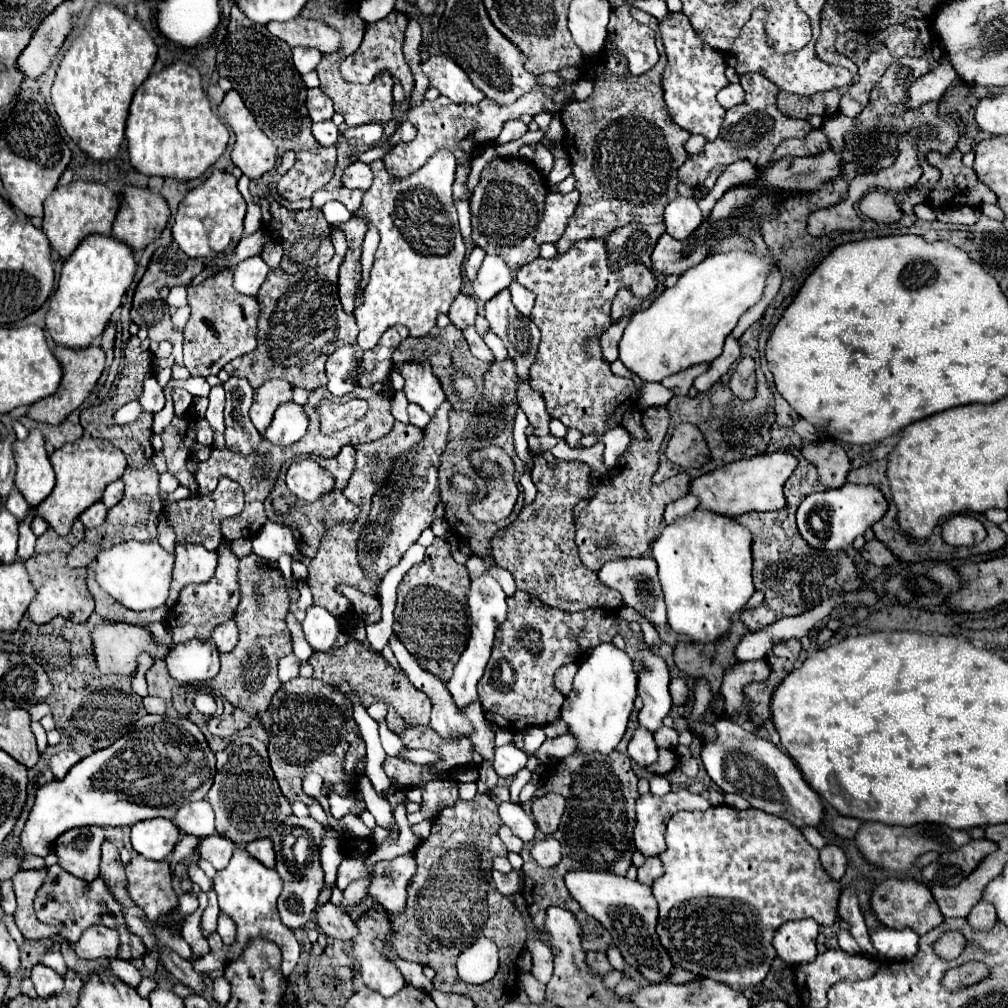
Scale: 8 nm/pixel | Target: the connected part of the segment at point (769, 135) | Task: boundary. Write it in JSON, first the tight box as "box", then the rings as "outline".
{"box":[678,74,812,186],"outline":[[[744,74],[742,76],[742,88],[746,92],[746,98],[740,106],[734,106],[730,110],[726,110],[720,134],[714,142],[706,142],[702,156],[688,156],[688,160],[678,168],[678,182],[686,184],[686,186],[700,186],[706,176],[710,174],[710,170],[714,166],[728,166],[736,160],[750,160],[754,166],[762,168],[768,164],[772,152],[776,150],[776,146],[784,140],[784,138],[803,139],[808,134],[808,130],[812,130],[805,120],[794,120],[784,116],[778,106],[776,106],[776,96],[778,96],[778,88],[764,76],[758,74]]]}

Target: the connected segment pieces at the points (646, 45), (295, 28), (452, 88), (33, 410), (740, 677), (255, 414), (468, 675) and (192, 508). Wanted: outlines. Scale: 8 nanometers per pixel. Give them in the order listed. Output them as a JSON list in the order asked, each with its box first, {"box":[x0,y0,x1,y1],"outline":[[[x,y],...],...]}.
[{"box":[605,6,658,76],"outline":[[[630,6],[612,10],[605,54],[610,55],[613,49],[620,50],[628,58],[628,70],[634,76],[648,72],[658,62],[654,32],[630,16]]]},{"box":[266,16,340,54],"outline":[[[296,16],[288,22],[270,22],[266,28],[290,46],[308,46],[320,50],[322,54],[334,52],[336,44],[340,44],[340,36],[336,36],[332,28],[328,28],[326,24],[304,20],[302,16]]]},{"box":[422,56,484,104],"outline":[[[430,56],[422,62],[422,72],[428,76],[430,86],[438,88],[442,96],[448,96],[452,102],[468,102],[476,104],[484,100],[484,92],[480,92],[468,78],[468,74],[448,56]]]},{"box":[26,346,106,424],"outline":[[[52,346],[52,352],[54,352],[56,360],[62,366],[62,382],[60,382],[56,394],[52,394],[48,398],[42,398],[42,400],[34,402],[32,406],[28,406],[26,416],[36,420],[36,422],[60,424],[66,416],[70,416],[88,398],[88,394],[92,392],[94,384],[98,382],[102,370],[104,370],[106,356],[104,356],[102,348],[98,348],[98,346],[88,346],[88,348],[82,348],[82,350],[70,350],[70,348],[64,348],[64,346]]]},{"box":[720,660,770,716],"outline":[[[766,660],[740,662],[740,664],[730,666],[724,672],[720,692],[726,698],[726,716],[736,716],[736,712],[740,710],[742,700],[744,700],[744,694],[742,694],[744,684],[762,682],[764,678],[768,678],[768,672],[770,672],[770,668],[768,668]]]},{"box":[250,380,292,434],"outline":[[[268,380],[258,390],[254,390],[250,418],[260,434],[264,434],[270,426],[276,408],[288,400],[292,400],[292,386],[286,380]]]},{"box":[446,576,506,712],"outline":[[[480,576],[480,578],[472,580],[472,584],[470,584],[468,606],[472,610],[472,634],[470,634],[470,640],[468,640],[468,646],[466,646],[464,654],[460,656],[458,664],[454,666],[454,674],[452,674],[450,682],[446,684],[450,696],[454,698],[454,704],[456,704],[458,712],[462,712],[468,704],[478,700],[476,684],[478,684],[480,676],[484,674],[484,666],[486,666],[490,650],[492,650],[494,632],[506,620],[506,594],[504,594],[504,590],[500,588],[500,584],[494,578]]]},{"box":[168,478,244,550],"outline":[[[220,478],[218,486],[212,494],[208,496],[198,496],[198,498],[186,498],[180,502],[174,502],[168,510],[168,520],[176,532],[176,540],[184,542],[196,542],[202,544],[206,550],[216,550],[222,542],[222,532],[220,532],[220,522],[228,516],[238,514],[244,508],[244,492],[240,484],[236,484],[230,478]]]}]

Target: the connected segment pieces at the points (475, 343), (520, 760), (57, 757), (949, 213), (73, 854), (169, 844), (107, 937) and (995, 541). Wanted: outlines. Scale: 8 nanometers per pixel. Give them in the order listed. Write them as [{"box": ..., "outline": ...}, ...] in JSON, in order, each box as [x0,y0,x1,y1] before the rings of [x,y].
[{"box":[464,328,494,364],"outline":[[[466,328],[466,330],[464,330],[464,336],[466,336],[466,342],[468,342],[468,346],[470,346],[470,352],[472,352],[478,360],[488,362],[488,364],[494,362],[494,354],[490,352],[490,348],[484,344],[484,340],[478,336],[478,332],[476,332],[474,328]]]},{"box":[494,744,528,778],"outline":[[[504,744],[496,748],[496,758],[494,758],[494,770],[500,778],[514,778],[518,770],[526,766],[528,756],[518,750],[514,744]]]},{"box":[50,750,82,778],"outline":[[[64,750],[64,752],[58,752],[50,758],[50,768],[56,778],[64,778],[68,774],[68,770],[80,760],[82,760],[80,754],[76,754],[74,750]]]},{"box":[936,208,982,224],"outline":[[[940,208],[936,210],[936,220],[940,222],[954,222],[954,224],[976,224],[982,216],[980,210],[974,208]]]},{"box":[54,828,102,882],"outline":[[[72,828],[60,834],[54,844],[58,866],[86,882],[94,880],[98,876],[102,842],[102,828]]]},{"box":[132,818,180,860],"outline":[[[152,818],[132,826],[132,846],[150,860],[164,860],[172,854],[180,836],[180,828],[172,820]]]},{"box":[76,926,120,960],"outline":[[[92,926],[84,930],[80,940],[76,942],[76,954],[86,960],[96,958],[116,958],[120,950],[118,932],[108,926]]]},{"box":[974,514,1006,556],"outline":[[[980,514],[978,518],[980,518],[980,522],[984,524],[984,528],[986,528],[986,532],[988,532],[988,536],[986,536],[978,546],[974,546],[974,556],[976,556],[976,554],[994,552],[994,550],[1002,548],[1002,546],[1004,546],[1004,542],[1006,542],[1006,534],[1004,534],[996,524],[988,522],[982,514]]]}]

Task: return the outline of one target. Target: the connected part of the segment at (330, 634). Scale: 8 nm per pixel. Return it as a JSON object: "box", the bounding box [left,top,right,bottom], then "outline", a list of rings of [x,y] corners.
{"box":[302,606,340,652],"outline":[[[312,606],[306,610],[306,618],[302,622],[304,636],[308,644],[316,652],[328,652],[336,638],[340,636],[338,620],[322,606]]]}

